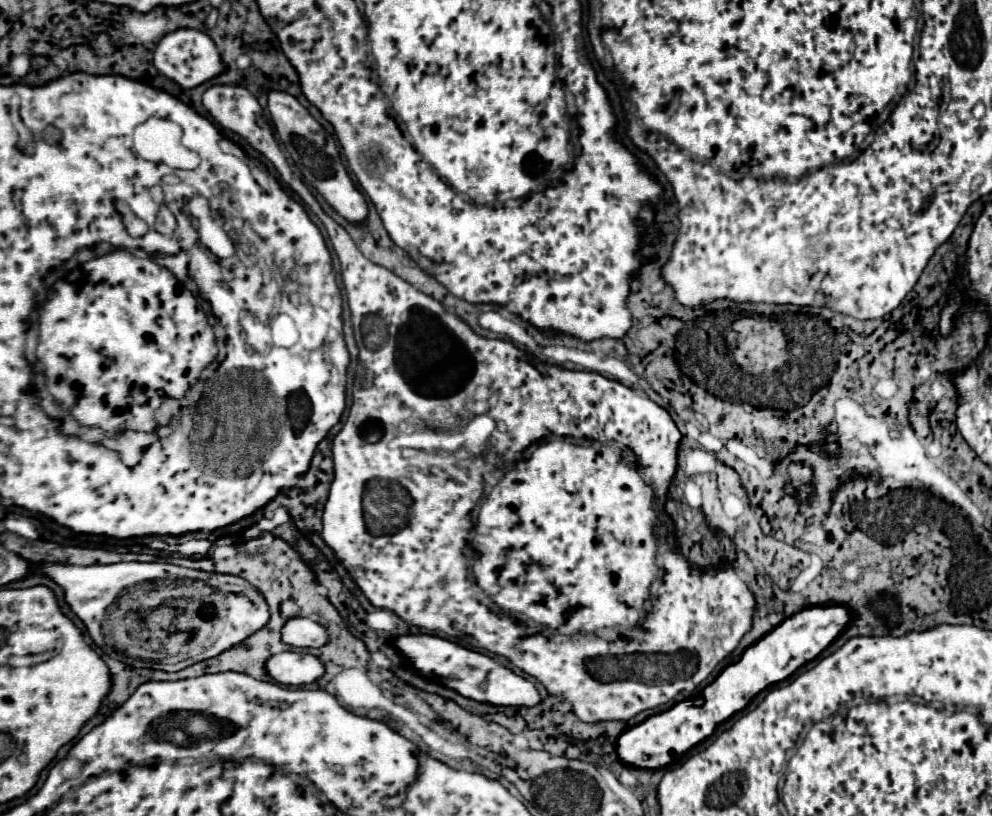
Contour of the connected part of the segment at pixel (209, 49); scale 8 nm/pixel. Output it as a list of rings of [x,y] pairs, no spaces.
[[[180,28],[180,30],[174,30],[168,36],[164,36],[156,46],[154,66],[166,78],[178,82],[186,90],[196,88],[198,84],[214,78],[216,74],[220,74],[224,70],[224,64],[218,56],[218,50],[216,50],[216,44],[212,42],[212,38],[208,34],[202,34],[192,28]]]

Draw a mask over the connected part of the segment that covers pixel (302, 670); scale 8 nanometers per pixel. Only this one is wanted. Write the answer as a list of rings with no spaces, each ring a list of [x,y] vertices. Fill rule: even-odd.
[[[280,652],[266,660],[266,672],[284,686],[300,686],[316,682],[324,674],[322,662],[312,654]]]

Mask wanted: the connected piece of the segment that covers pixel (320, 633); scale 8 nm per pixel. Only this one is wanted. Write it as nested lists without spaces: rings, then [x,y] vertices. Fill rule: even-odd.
[[[290,618],[282,626],[282,642],[298,648],[320,648],[328,642],[328,636],[320,624],[308,618]]]

